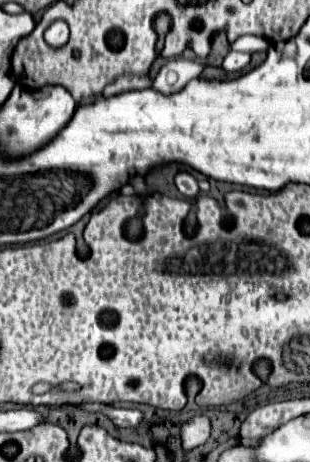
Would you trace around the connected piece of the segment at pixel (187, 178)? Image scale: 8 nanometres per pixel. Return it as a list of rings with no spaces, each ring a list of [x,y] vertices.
[[[179,172],[179,174],[175,176],[175,184],[177,184],[177,188],[179,188],[179,192],[181,192],[183,196],[187,196],[187,198],[197,198],[199,186],[197,186],[197,180],[195,180],[191,174]]]

